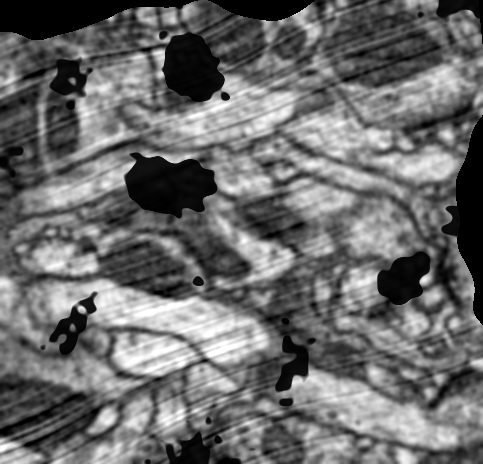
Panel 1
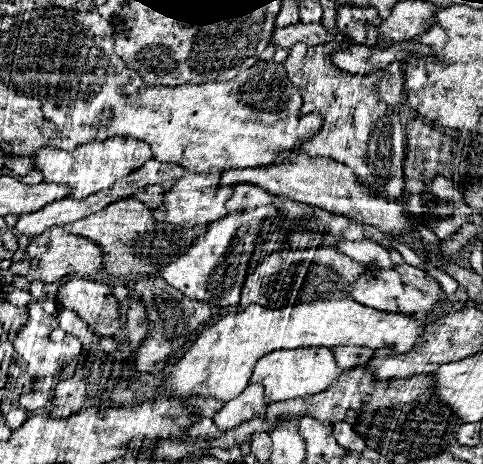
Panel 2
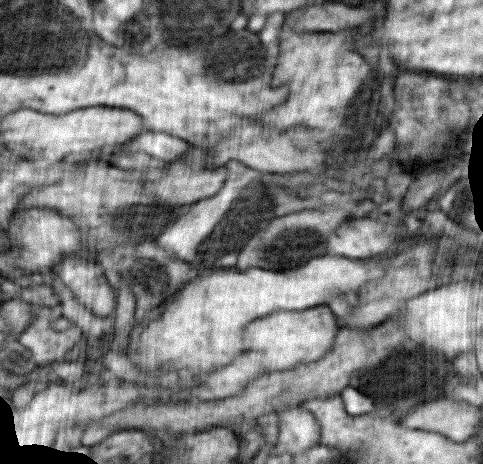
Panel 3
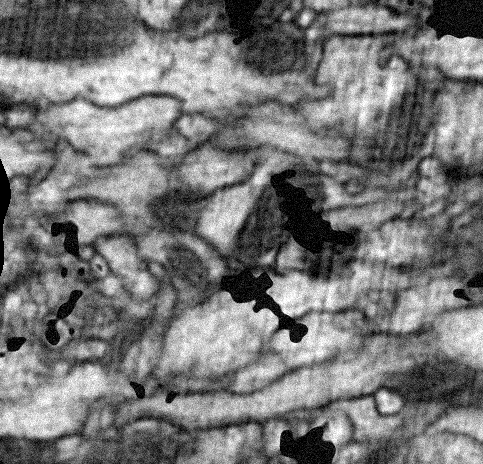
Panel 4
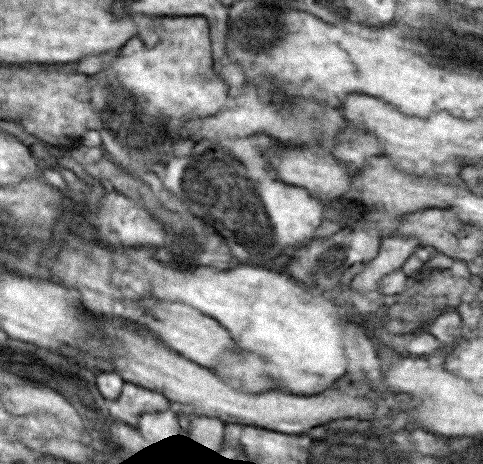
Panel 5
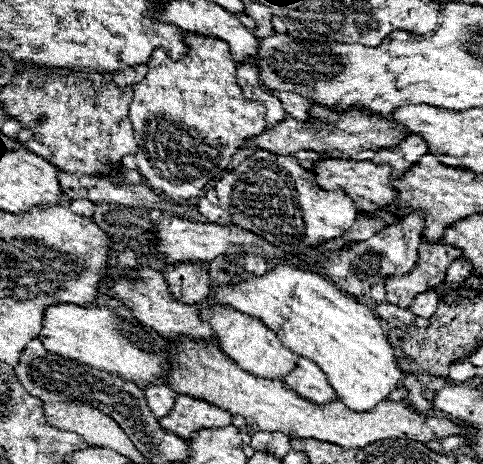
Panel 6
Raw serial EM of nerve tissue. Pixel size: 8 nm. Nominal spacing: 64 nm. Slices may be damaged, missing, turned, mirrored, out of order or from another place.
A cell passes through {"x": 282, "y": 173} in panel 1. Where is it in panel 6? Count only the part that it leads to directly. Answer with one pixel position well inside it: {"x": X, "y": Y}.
{"x": 401, "y": 157}

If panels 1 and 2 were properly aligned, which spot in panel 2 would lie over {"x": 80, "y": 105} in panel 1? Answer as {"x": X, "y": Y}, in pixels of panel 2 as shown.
{"x": 366, "y": 118}

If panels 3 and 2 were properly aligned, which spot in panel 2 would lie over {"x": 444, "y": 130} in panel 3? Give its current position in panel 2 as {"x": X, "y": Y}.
{"x": 447, "y": 186}

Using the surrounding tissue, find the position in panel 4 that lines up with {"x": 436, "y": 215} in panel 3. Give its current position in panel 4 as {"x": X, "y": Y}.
{"x": 480, "y": 222}

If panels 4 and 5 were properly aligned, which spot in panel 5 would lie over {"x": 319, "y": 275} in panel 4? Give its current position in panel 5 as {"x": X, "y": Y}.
{"x": 184, "y": 265}

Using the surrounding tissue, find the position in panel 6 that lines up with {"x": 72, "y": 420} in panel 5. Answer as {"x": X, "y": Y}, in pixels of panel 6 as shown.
{"x": 113, "y": 434}

